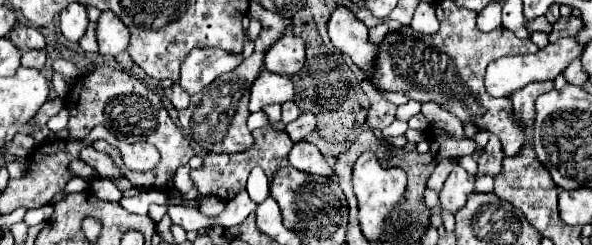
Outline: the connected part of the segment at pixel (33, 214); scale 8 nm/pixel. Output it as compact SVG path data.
M45 205L38 209L30 209L24 217L24 222L28 227L48 221L53 214L53 206Z

